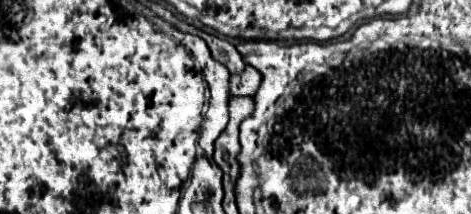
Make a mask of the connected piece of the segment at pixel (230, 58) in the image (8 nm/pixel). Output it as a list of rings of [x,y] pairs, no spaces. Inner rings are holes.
[[[196,30],[198,36],[202,36],[212,52],[212,58],[218,60],[220,64],[224,64],[230,74],[240,74],[244,70],[244,60],[242,56],[238,54],[238,50],[234,48],[234,44],[230,44],[226,38],[220,38],[220,36],[214,36],[214,34],[206,34],[202,30]]]

